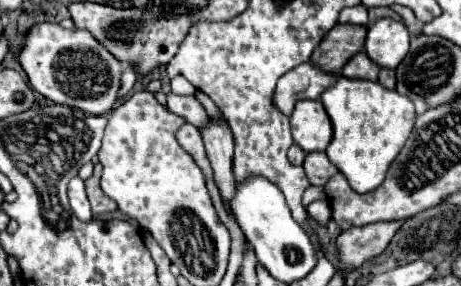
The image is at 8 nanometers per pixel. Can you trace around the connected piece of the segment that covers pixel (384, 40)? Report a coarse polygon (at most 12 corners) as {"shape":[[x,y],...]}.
{"shape":[[402,22],[368,26],[366,54],[380,68],[396,68],[408,52]]}

